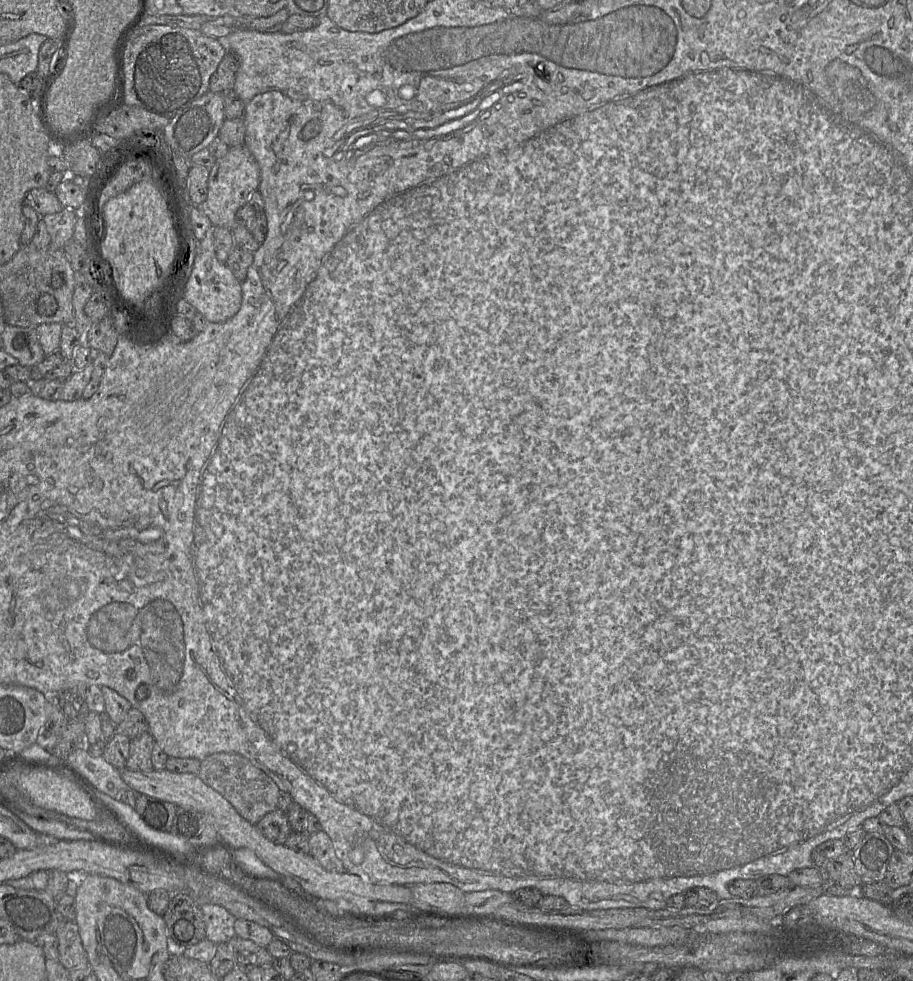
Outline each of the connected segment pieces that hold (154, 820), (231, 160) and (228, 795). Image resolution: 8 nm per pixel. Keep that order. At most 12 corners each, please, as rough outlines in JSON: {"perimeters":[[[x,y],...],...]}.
{"perimeters":[[[137,794],[135,809],[152,828],[170,832],[177,805]],[[245,145],[210,169],[208,196],[196,206],[212,225],[233,229],[236,212],[260,182]],[[237,753],[198,776],[251,824],[278,810],[280,789]]]}

